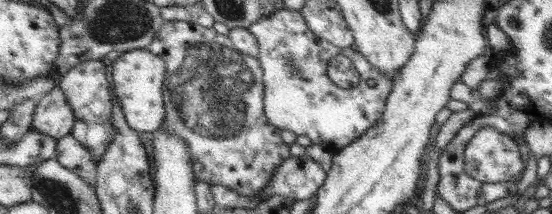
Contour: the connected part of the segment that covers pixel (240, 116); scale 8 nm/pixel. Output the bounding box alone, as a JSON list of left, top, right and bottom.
[147,20,292,197]

